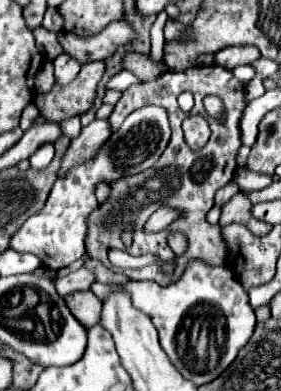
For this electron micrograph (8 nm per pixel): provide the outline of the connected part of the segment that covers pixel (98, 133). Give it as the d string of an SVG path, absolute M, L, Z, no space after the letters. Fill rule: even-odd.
M94 119L90 125L82 127L80 135L70 141L70 145L62 157L58 177L64 177L74 165L80 165L82 161L88 161L90 157L94 157L94 153L98 153L98 149L102 149L102 145L108 141L108 137L110 137L110 129L108 129L106 119L104 121Z

